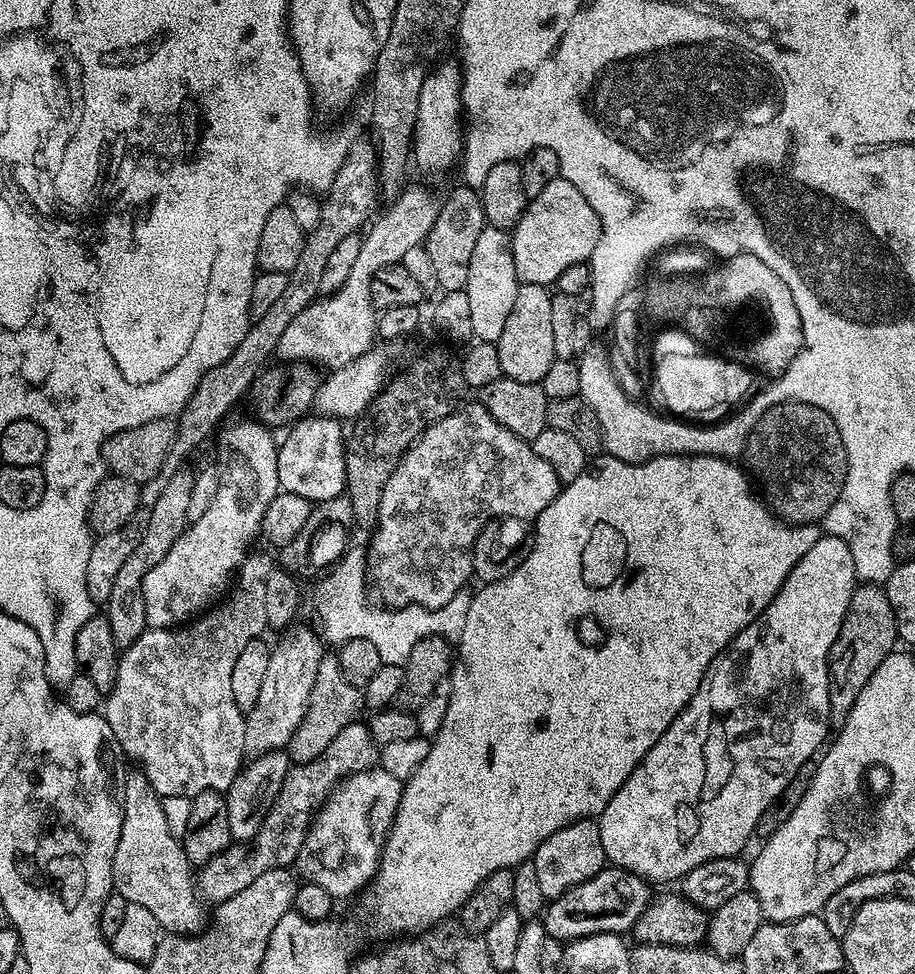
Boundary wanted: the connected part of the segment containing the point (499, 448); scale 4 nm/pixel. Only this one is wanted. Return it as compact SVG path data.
M467 404L434 422L409 446L382 490L376 526L371 533L372 545L366 548L366 564L371 575L372 572L376 575L376 588L385 605L446 606L454 594L465 591L464 583L473 579L472 547L488 521L501 520L504 516L535 521L560 493L562 485L554 466L538 458L529 441L506 430L483 404Z

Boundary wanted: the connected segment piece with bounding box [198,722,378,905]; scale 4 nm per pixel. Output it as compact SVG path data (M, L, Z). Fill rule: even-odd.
M357 722L346 726L314 762L289 767L282 782L282 790L273 802L272 809L266 814L258 834L244 842L233 843L225 852L206 862L198 872L198 891L205 901L213 905L234 898L254 878L266 874L271 868L288 868L295 865L296 856L302 850L309 826L325 800L332 795L333 788L346 776L354 772L364 772L373 767L378 760L378 746L372 740L367 723Z

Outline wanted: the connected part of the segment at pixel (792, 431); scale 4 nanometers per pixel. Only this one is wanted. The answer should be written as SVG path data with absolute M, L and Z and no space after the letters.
M792 401L771 407L758 420L747 436L742 462L766 487L768 506L787 524L823 521L841 493L848 469L848 455L833 419L816 406Z

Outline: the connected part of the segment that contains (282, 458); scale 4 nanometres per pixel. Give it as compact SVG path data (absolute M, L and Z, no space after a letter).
M308 414L287 429L285 440L279 441L278 482L281 492L298 494L298 498L311 500L313 505L326 502L346 492L346 443L339 419L319 414Z

